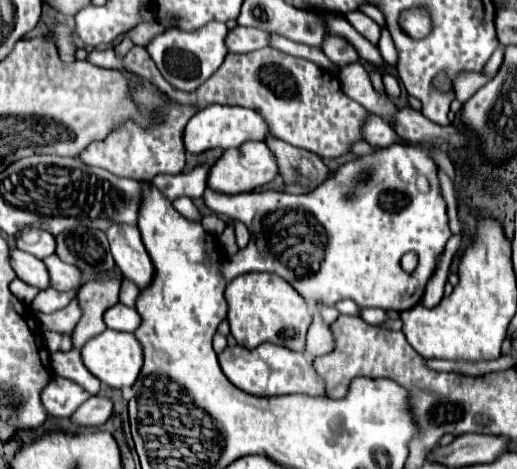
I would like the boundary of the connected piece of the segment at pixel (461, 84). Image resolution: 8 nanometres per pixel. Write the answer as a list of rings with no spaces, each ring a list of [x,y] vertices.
[[[461,74],[455,78],[455,90],[457,90],[457,100],[467,102],[481,86],[485,86],[489,80],[493,80],[495,74]]]

